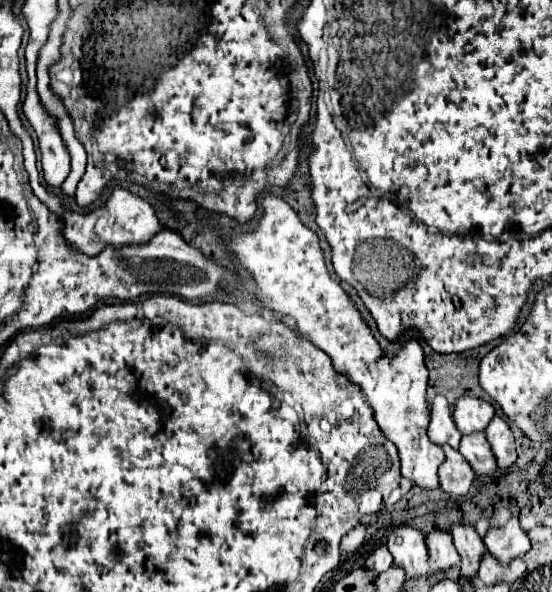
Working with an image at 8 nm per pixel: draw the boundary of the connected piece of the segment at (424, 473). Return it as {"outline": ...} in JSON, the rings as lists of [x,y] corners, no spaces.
{"outline":[[[266,194],[262,198],[262,206],[264,212],[256,230],[222,232],[222,228],[216,226],[214,234],[218,244],[228,252],[234,266],[240,266],[250,274],[254,300],[260,308],[292,322],[298,334],[332,358],[338,372],[350,376],[350,380],[362,388],[368,404],[374,408],[378,426],[400,452],[402,476],[422,488],[436,488],[444,452],[426,436],[430,410],[426,402],[428,370],[422,346],[418,340],[408,340],[402,348],[388,354],[380,344],[376,344],[376,338],[358,312],[354,300],[328,272],[318,234],[300,222],[298,214],[286,200]]]}

